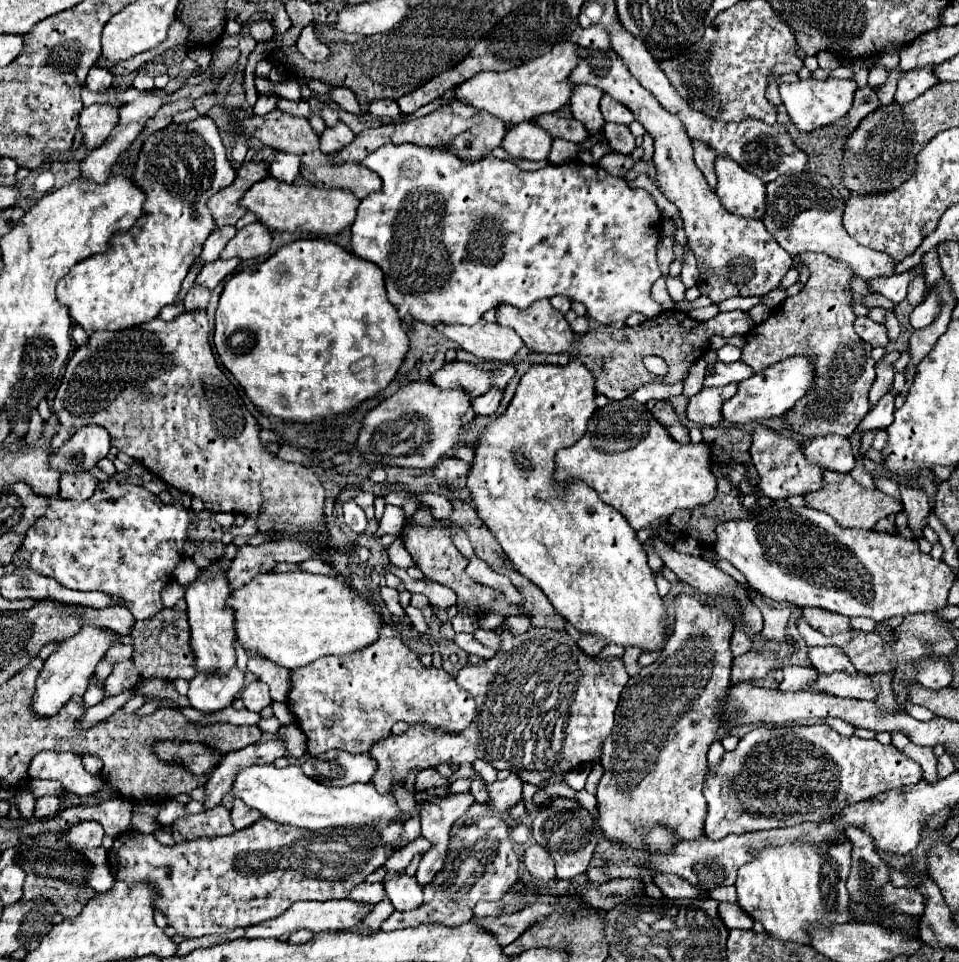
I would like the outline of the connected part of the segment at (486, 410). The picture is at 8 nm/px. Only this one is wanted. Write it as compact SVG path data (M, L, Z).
M492 390L492 392L486 392L484 396L478 396L472 400L472 408L474 408L474 414L476 416L490 416L496 412L498 404L502 400L502 392L500 390Z

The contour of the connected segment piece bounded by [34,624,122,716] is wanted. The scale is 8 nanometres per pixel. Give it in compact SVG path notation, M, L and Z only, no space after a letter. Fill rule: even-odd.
M84 624L76 636L62 640L58 644L58 650L50 654L48 660L44 662L44 670L38 676L36 694L34 694L34 712L40 716L54 716L58 714L60 706L64 706L72 696L82 696L86 686L90 684L96 664L104 658L106 650L114 644L122 644L122 640L116 638L114 630L98 628L96 624Z

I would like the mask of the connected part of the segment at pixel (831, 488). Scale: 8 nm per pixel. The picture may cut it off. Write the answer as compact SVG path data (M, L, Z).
M824 472L822 478L822 488L816 492L806 494L808 506L822 510L830 514L834 520L838 520L840 526L854 526L854 528L874 528L878 520L886 518L888 514L898 514L902 512L902 502L880 492L880 490L870 490L858 484L850 474L840 474L840 472Z

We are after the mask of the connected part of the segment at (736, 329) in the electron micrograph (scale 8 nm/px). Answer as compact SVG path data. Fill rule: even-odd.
M668 310L658 314L656 318L650 318L638 326L598 326L596 330L588 330L582 334L570 352L570 360L582 360L586 368L590 368L596 376L596 392L608 396L610 400L622 400L630 396L638 386L644 382L680 382L688 376L690 364L694 364L704 352L710 348L710 338L714 334L720 336L744 336L754 322L746 312L734 310L734 312L720 312L716 318L708 322L696 322L684 312ZM644 356L660 356L668 364L666 376L656 376L648 372L642 364Z

